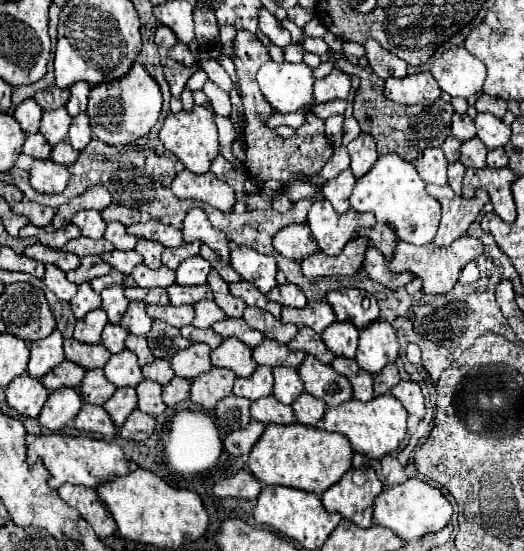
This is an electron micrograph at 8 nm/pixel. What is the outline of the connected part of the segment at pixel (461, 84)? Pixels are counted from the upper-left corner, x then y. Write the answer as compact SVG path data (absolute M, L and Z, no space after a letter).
M460 46L440 54L432 62L430 72L444 92L460 98L480 94L486 78L486 66L478 58L474 58L466 48Z

